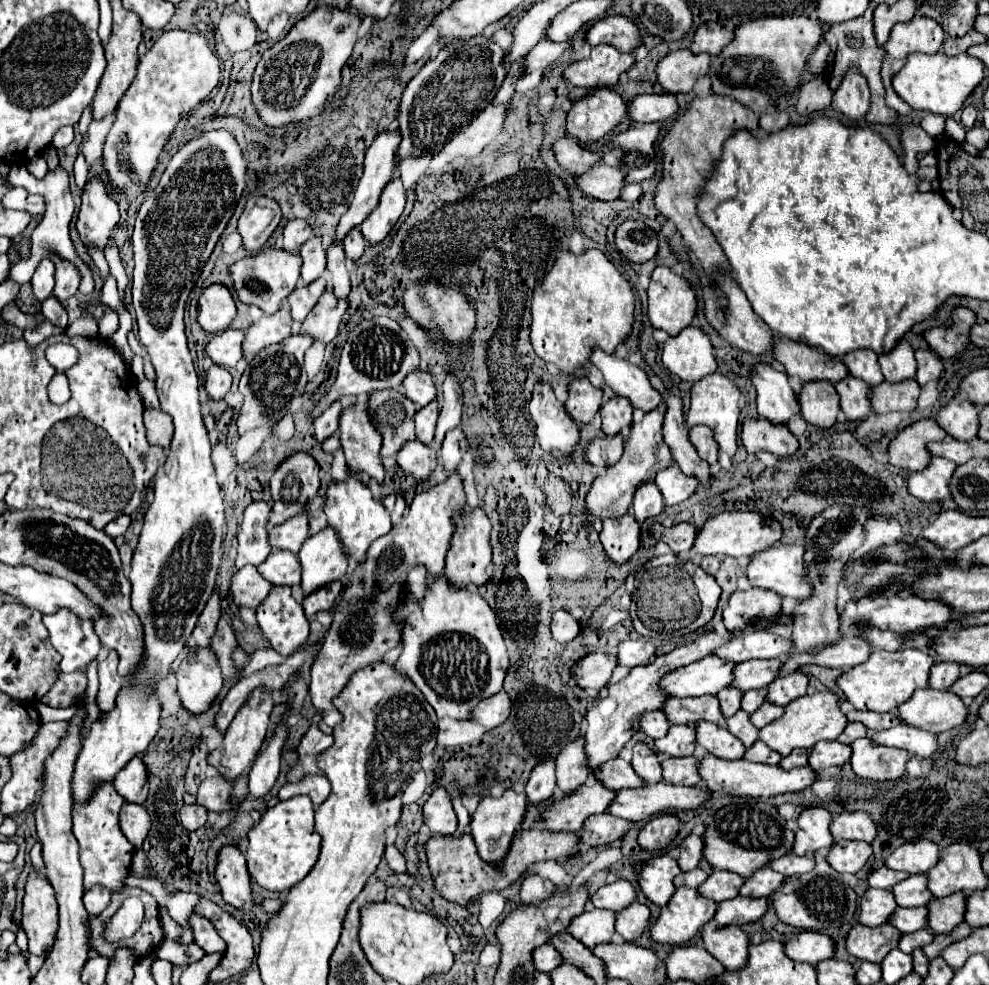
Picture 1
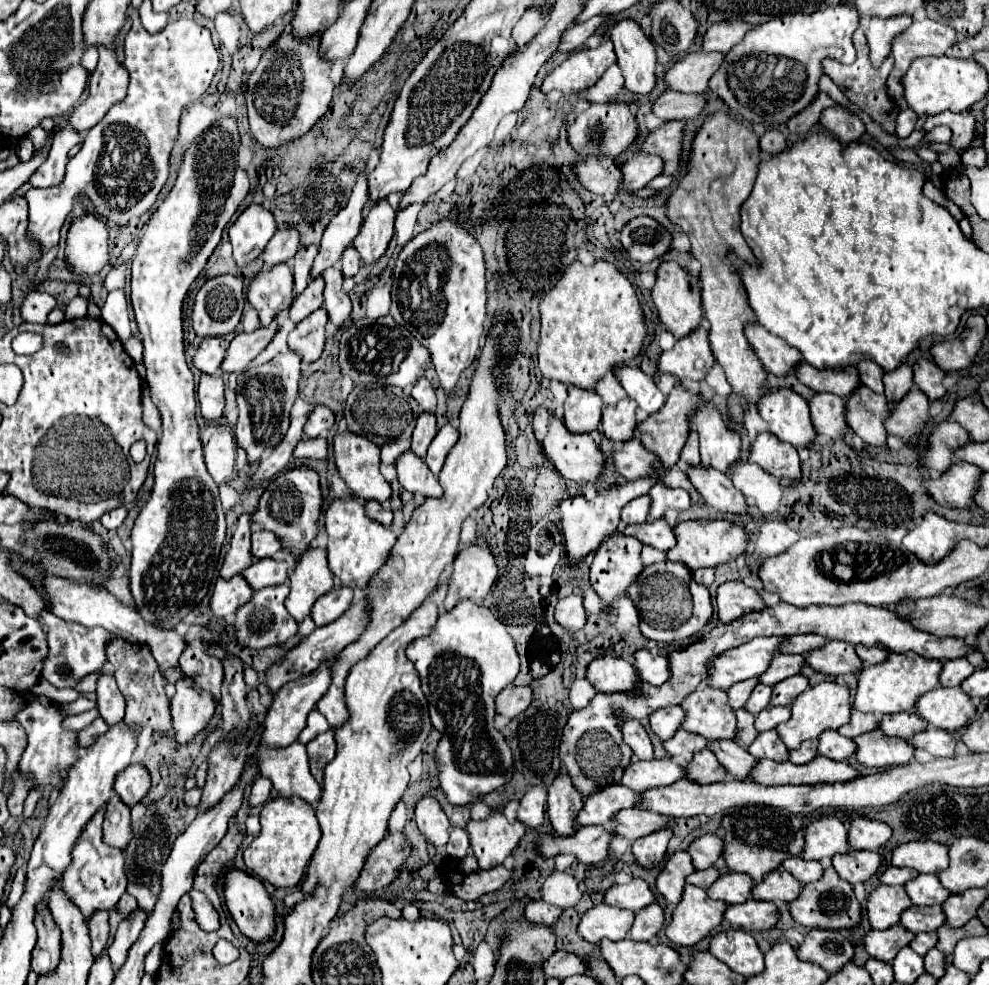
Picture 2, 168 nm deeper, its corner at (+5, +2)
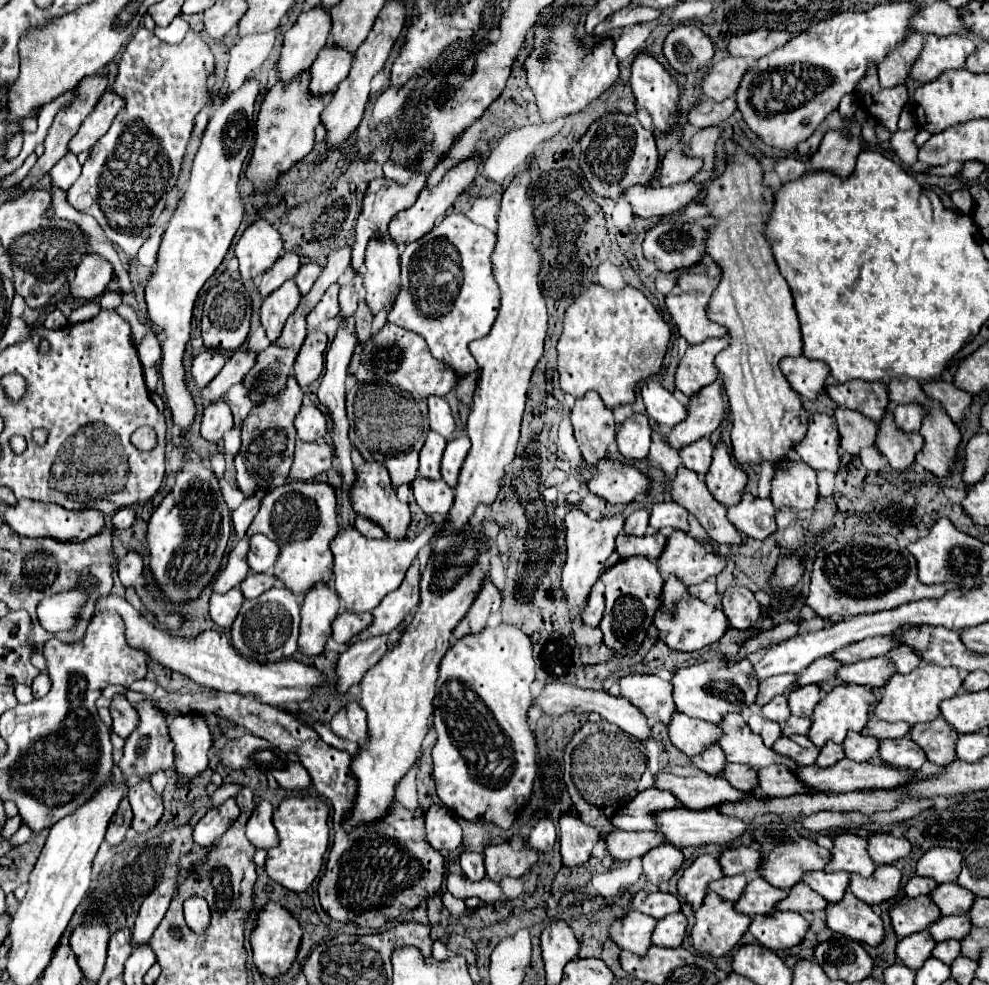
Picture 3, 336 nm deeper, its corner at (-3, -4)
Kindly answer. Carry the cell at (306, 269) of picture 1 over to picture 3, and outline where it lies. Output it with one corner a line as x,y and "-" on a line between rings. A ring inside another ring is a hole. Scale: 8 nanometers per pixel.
304,264
304,266
298,270
298,274
294,276
294,282
296,282
296,286
298,286
298,290
300,290
302,296
310,292
312,284
314,284
316,278
320,276
320,270
322,270
322,268
320,268
318,264

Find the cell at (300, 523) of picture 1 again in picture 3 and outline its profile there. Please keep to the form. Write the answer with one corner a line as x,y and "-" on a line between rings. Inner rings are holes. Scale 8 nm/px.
262,534
250,538
248,566
252,572
270,572
276,558
278,558
278,544
274,544

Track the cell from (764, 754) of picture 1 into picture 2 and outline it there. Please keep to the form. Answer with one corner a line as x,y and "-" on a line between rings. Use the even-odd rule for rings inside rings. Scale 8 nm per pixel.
774,730
760,732
758,738
748,746
748,752
758,760
760,758
770,758
770,760
778,760
778,762
788,760
788,750

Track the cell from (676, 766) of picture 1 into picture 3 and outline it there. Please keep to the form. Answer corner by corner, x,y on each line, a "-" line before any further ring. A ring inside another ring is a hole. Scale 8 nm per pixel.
726,764
724,774
722,774
734,788
750,792
758,788
758,774
754,768
746,768
744,764

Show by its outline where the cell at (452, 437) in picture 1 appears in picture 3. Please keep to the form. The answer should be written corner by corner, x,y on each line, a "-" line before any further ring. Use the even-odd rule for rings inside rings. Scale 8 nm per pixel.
468,436
462,438
454,438
452,442
448,442
444,456
442,456
442,478
450,488
456,488
458,484
458,474
462,468
462,462
466,458
470,450
470,440

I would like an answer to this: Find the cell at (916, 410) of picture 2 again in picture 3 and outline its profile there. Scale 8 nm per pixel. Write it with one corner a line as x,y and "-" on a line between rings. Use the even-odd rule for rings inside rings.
938,406
924,418
920,434
924,436
926,444
922,452
918,452
916,462
938,478
950,476
962,440
958,426
954,426
950,416
946,416
946,412

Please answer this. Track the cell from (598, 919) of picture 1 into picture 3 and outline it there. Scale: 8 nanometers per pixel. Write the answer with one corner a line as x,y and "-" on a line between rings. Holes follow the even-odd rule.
630,912
624,918
618,918
612,924
612,940
634,954
644,954
652,946
652,932
654,932
656,918
646,916
642,912

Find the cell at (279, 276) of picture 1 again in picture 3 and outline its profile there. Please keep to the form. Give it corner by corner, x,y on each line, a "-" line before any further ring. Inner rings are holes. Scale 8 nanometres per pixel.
288,280
286,284
282,284
282,288
274,290
260,308
260,318
262,318
262,326
266,330
266,336
274,342
284,328
286,318
296,310
300,302
300,292
294,284
294,280

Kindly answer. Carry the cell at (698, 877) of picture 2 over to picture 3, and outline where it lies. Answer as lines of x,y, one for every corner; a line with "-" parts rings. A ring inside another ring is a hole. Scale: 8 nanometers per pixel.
738,874
738,876
732,876
732,878
726,876
726,878
720,878
720,880
712,882
712,884
710,884
710,890
712,890
712,892
718,892
718,894
724,896
726,900
736,902
736,900
740,900
740,896
742,896
746,884
748,884
748,880
746,880
744,874

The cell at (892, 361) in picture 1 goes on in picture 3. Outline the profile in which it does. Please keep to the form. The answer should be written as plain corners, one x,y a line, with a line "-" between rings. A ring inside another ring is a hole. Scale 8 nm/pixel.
900,404
894,408
894,424
902,432
918,432
924,420
924,410
918,404

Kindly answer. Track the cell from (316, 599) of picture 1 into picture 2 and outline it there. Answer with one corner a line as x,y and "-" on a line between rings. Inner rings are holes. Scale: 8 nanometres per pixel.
334,586
334,590
330,590
330,594
324,594
322,598
318,598
318,602
314,602
310,618
314,620
316,626
324,626
334,622
336,618
340,618
340,614
350,606
354,594
348,586

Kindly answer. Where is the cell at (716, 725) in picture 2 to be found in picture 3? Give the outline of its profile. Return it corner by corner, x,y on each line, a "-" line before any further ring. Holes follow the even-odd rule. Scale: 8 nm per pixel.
728,714
718,724
724,730
722,740
718,740
718,746
726,752
728,762
746,764
750,768
766,768
770,764
782,764
788,770
796,772
798,764
772,748
766,748
762,738
754,732
750,732
748,724
740,714

